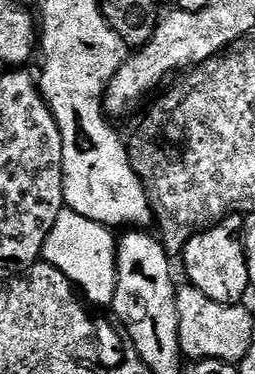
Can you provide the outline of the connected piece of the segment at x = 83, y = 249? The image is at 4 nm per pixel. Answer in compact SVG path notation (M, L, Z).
M65 207L61 215L57 215L57 223L53 223L53 231L49 231L45 239L42 260L60 269L92 306L110 306L115 299L119 282L115 266L117 237L111 233L114 232L108 226L93 223L93 219L85 219L85 215L77 215L77 211Z

